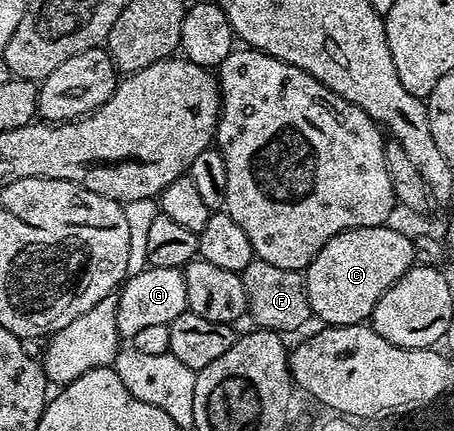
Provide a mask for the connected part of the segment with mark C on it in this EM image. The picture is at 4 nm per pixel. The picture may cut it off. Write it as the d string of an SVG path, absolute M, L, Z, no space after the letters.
M390 226L341 231L316 253L304 272L310 314L315 320L323 319L323 324L332 327L366 323L382 294L415 266L413 238Z

